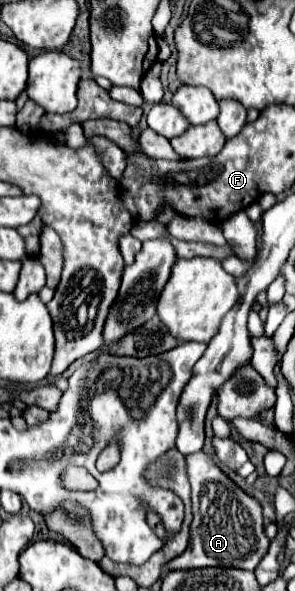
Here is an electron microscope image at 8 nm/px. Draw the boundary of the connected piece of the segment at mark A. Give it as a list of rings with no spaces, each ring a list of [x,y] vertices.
[[[205,451],[187,457],[187,475],[193,497],[191,541],[179,557],[167,563],[167,569],[237,567],[253,571],[271,543],[265,535],[263,509],[259,501],[247,495],[235,481],[231,481]]]

